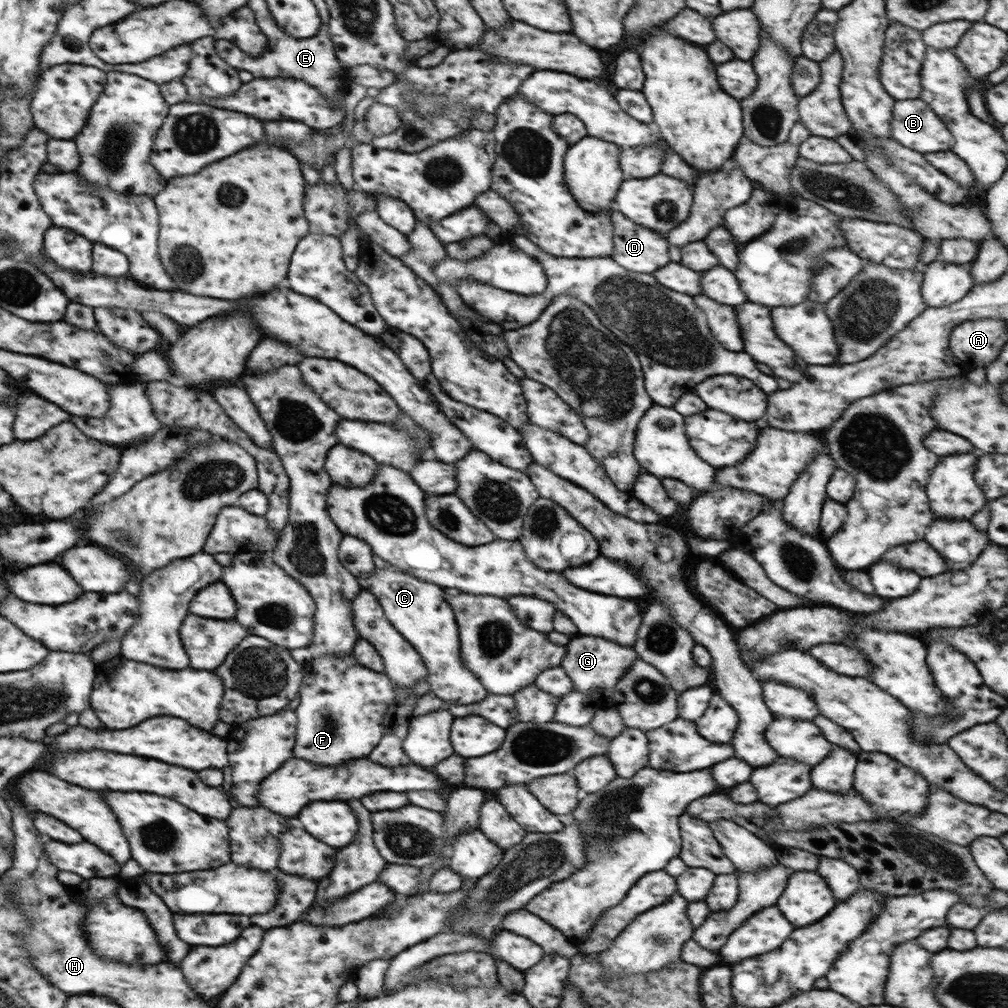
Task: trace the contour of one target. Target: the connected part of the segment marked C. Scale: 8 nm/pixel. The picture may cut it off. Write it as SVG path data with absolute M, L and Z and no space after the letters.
M394 565L390 568L376 567L373 575L368 575L365 579L357 578L357 581L361 590L369 590L376 596L390 624L420 654L428 671L427 682L440 700L448 704L474 704L486 698L484 686L463 665L458 640L459 626L454 609L445 597L448 589L417 579Z

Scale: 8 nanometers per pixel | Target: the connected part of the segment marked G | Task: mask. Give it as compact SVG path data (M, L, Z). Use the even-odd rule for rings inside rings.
M580 635L580 638L570 640L570 644L566 648L568 650L562 660L562 668L572 678L574 690L582 693L590 693L592 688L610 690L612 686L616 686L618 680L622 678L622 674L625 674L634 660L640 659L634 648L620 646L614 641L610 642L610 640L602 640L602 638L594 638L594 636Z

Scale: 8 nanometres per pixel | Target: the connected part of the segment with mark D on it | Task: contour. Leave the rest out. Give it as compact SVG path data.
M613 210L613 251L612 260L630 272L652 274L666 266L669 257L669 244L664 234L652 232Z

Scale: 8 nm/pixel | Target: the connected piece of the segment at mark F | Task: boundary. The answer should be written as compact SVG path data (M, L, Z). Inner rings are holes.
M352 654L348 656L318 656L304 664L304 676L299 688L300 704L295 709L297 716L293 756L316 762L322 766L340 766L348 760L368 756L380 742L385 731L384 714L394 698L394 683L388 675L374 672L362 666Z

